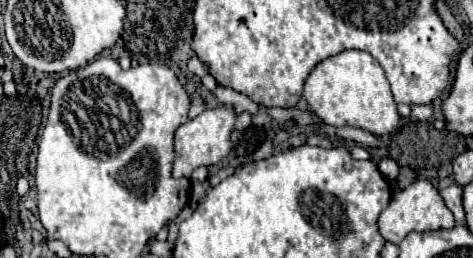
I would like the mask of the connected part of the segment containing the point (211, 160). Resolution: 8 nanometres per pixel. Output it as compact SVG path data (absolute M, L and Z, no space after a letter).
M215 106L203 110L197 118L185 122L175 132L175 166L173 174L177 178L191 176L191 172L199 166L215 166L219 164L231 150L231 132L235 128L235 110L229 106Z

